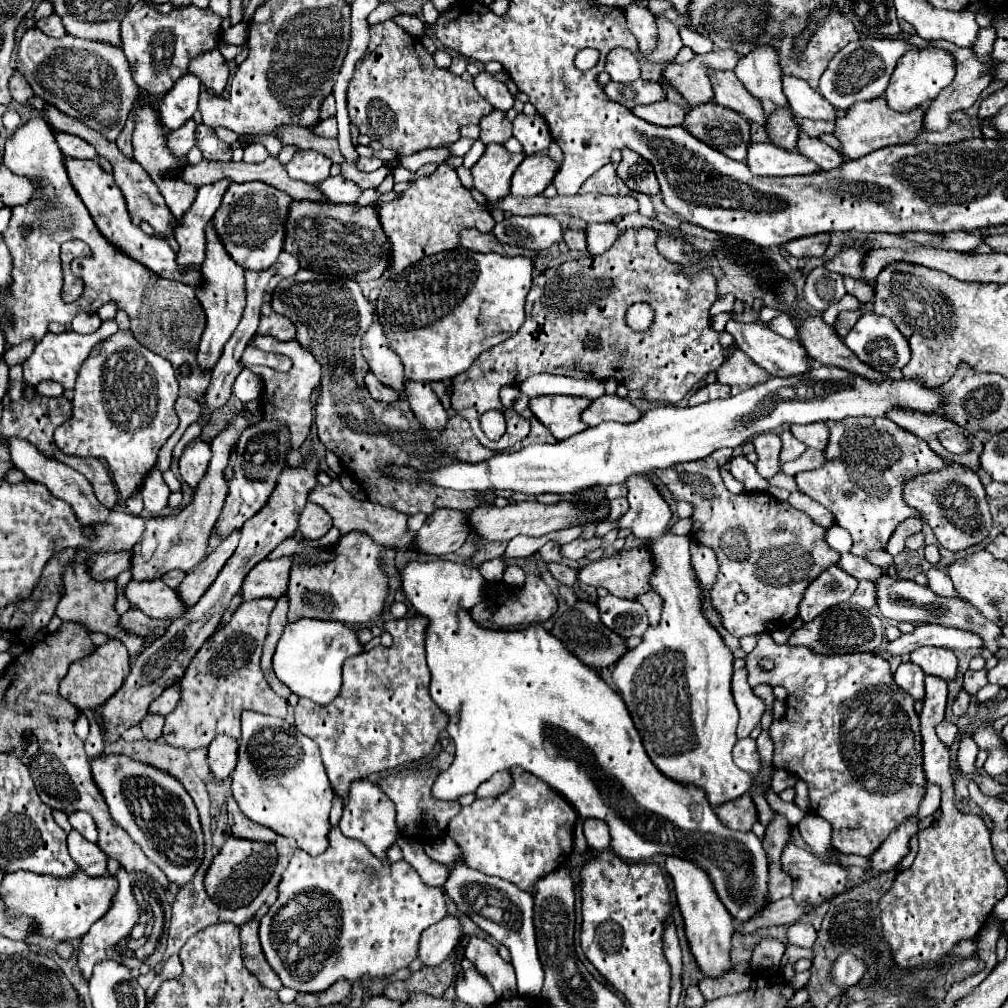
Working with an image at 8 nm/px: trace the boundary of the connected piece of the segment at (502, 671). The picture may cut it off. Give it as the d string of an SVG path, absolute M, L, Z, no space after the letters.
M434 559L434 561L414 561L408 563L402 569L402 589L406 593L406 599L410 601L410 605L424 617L430 619L428 631L426 631L426 657L428 657L428 667L432 673L432 683L430 683L430 695L436 701L436 705L448 713L450 723L446 727L446 731L450 733L450 737L456 743L456 757L454 763L440 773L440 777L436 779L432 793L434 797L448 801L448 799L458 799L460 795L466 793L474 793L478 789L480 783L484 783L486 779L490 779L494 773L504 771L504 769L512 769L512 767L522 767L528 773L534 773L538 779L542 779L546 785L550 785L554 791L558 791L574 809L582 819L600 819L608 825L610 829L610 853L624 859L624 861L646 861L654 855L666 855L666 857L682 857L688 861L698 863L710 877L720 901L724 903L724 907L728 909L728 913L734 917L736 923L742 921L750 921L750 917L754 917L754 913L760 913L760 909L770 903L770 891L768 891L768 857L766 851L760 843L760 839L748 831L730 831L726 825L720 823L720 819L716 817L714 809L708 805L706 801L706 793L702 793L698 787L694 785L678 785L678 781L670 781L670 777L666 777L664 773L658 773L658 769L654 769L654 763L650 761L650 757L646 755L646 751L642 749L642 739L638 737L638 731L634 729L632 717L622 701L622 697L598 675L598 671L586 667L582 661L578 661L578 657L570 655L566 651L566 647L554 637L550 635L542 625L532 625L524 631L490 631L490 629L482 629L478 627L468 611L474 607L474 603L480 603L484 599L484 587L486 587L486 579L480 575L480 571L476 567L470 565L462 565L462 563L454 563L454 561L446 561L446 559Z

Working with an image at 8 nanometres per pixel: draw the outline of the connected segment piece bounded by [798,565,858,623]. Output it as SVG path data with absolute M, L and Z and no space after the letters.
M836 565L826 569L818 581L812 581L810 587L804 593L804 599L800 603L800 619L812 621L822 611L826 611L832 605L844 603L854 595L854 589L858 587L858 581L850 577L844 569L838 569Z

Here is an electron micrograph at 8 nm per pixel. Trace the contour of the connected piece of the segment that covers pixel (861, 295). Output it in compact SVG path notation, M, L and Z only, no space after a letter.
M844 277L844 285L846 285L846 291L850 295L854 295L856 299L860 299L862 303L868 303L872 305L872 299L874 299L874 287L870 283L864 283L864 281L854 281L854 277Z

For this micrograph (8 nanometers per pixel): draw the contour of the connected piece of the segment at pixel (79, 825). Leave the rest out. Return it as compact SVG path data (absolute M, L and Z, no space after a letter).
M84 811L70 813L68 819L70 819L70 825L72 825L78 833L82 833L88 841L96 841L98 831L96 831L96 825L94 825L94 821L92 821L92 817L90 817L88 813L84 813Z

